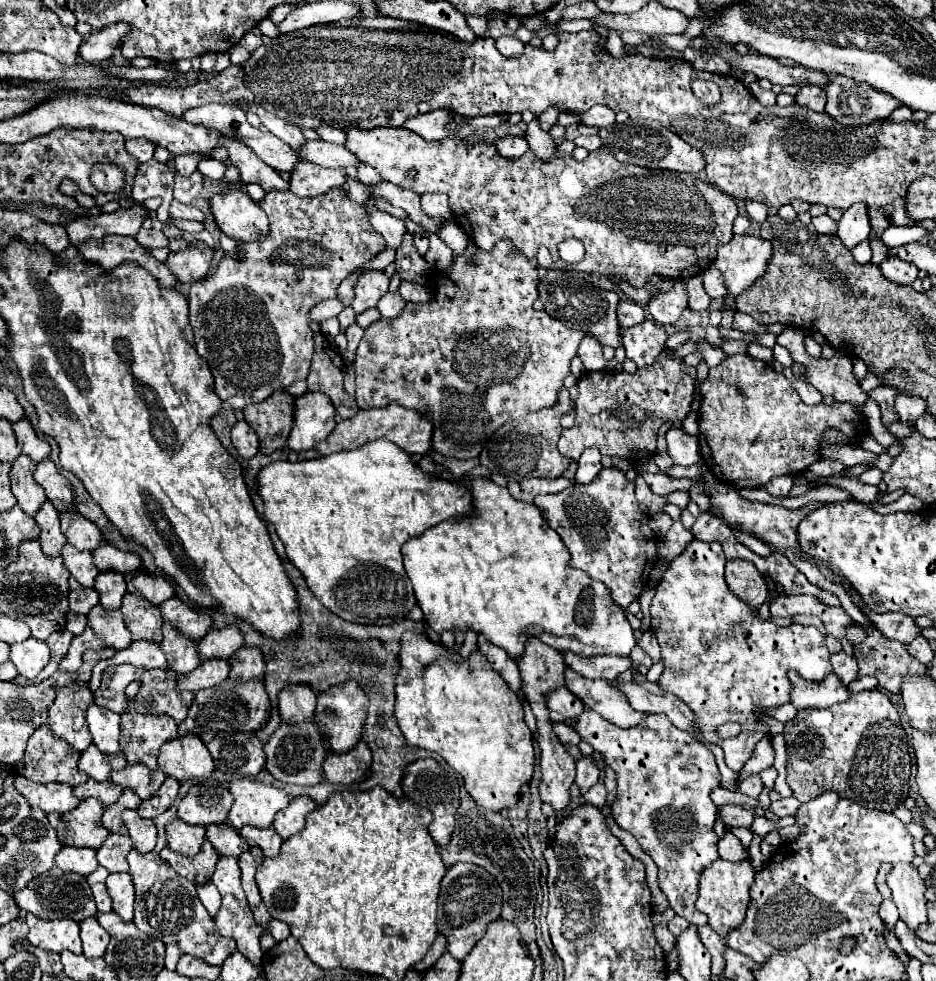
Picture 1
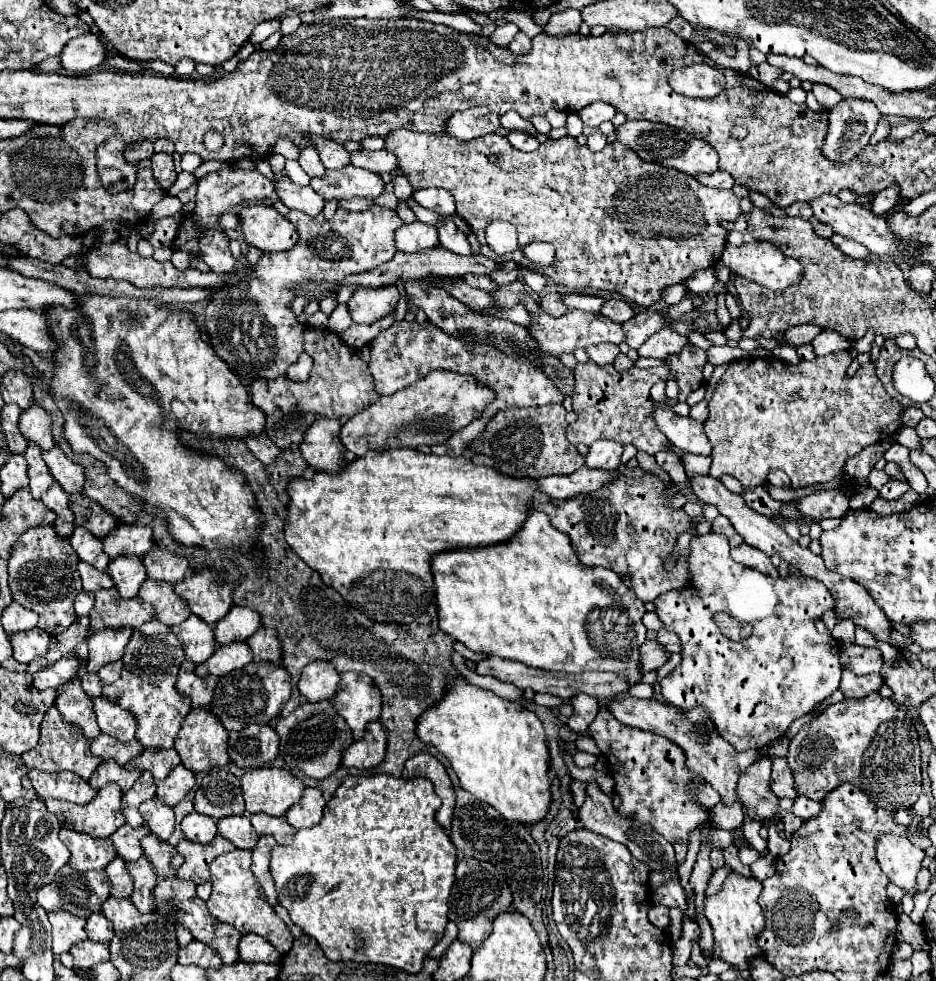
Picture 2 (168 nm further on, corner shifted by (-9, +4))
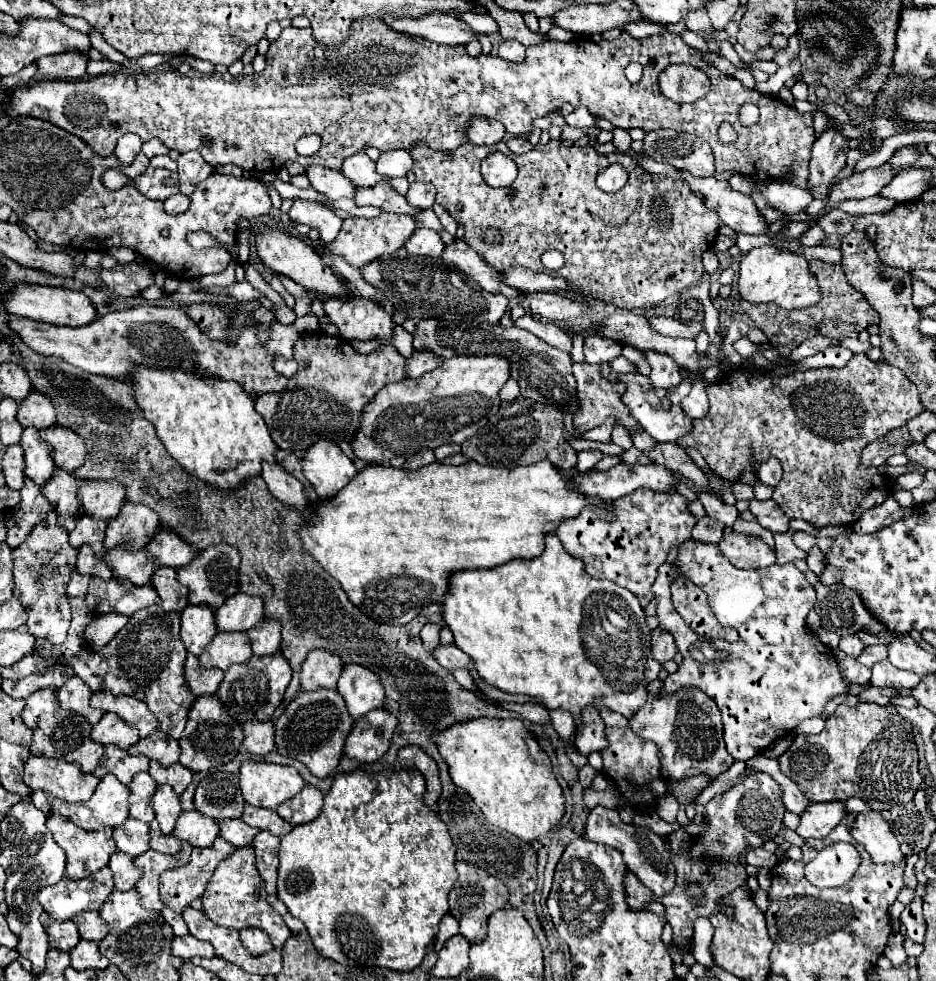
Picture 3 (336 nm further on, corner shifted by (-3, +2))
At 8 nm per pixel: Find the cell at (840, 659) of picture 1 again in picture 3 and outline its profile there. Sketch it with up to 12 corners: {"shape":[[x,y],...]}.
{"shape":[[887,646],[865,648],[857,662],[873,668],[887,658]]}

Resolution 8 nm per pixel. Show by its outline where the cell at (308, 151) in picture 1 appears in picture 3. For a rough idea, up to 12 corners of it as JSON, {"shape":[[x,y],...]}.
{"shape":[[407,150],[381,152],[377,172],[389,178],[407,176],[413,158]]}

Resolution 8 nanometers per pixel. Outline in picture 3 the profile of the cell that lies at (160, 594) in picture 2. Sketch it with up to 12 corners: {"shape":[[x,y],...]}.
{"shape":[[161,566],[155,586],[161,608],[181,612],[187,606],[187,588],[177,572]]}

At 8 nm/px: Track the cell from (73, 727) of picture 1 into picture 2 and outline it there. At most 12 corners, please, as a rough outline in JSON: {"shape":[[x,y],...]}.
{"shape":[[79,680],[59,688],[55,706],[85,738],[101,734]]}

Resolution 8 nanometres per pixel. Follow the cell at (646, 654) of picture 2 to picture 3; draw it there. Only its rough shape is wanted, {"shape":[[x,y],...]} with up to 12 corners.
{"shape":[[657,626],[651,632],[653,656],[659,662],[677,654],[673,636]]}

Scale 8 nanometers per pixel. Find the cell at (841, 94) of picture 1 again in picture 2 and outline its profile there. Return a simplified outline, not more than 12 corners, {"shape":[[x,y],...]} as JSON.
{"shape":[[871,100],[829,110],[823,154],[849,162],[869,144],[881,114]]}

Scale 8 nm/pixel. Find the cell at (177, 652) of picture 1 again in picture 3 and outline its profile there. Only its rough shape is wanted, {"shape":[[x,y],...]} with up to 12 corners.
{"shape":[[189,604],[181,640],[199,656],[215,634],[215,612]]}

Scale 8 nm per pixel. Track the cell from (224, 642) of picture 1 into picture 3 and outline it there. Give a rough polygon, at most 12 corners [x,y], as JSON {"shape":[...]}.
{"shape":[[237,592],[215,612],[223,632],[247,632],[263,618],[263,600]]}

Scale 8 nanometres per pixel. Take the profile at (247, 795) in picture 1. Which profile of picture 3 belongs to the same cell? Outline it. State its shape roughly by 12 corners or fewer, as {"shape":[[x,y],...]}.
{"shape":[[245,760],[239,786],[247,804],[277,810],[301,792],[293,766]]}

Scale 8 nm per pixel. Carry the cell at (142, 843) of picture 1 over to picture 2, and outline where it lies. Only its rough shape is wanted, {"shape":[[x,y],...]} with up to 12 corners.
{"shape":[[157,798],[139,812],[149,832],[159,840],[173,834],[173,808]]}

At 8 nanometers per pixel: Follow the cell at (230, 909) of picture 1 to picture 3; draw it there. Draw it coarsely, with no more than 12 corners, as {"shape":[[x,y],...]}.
{"shape":[[253,848],[213,872],[203,912],[219,926],[261,928],[281,950],[291,930],[267,904]]}

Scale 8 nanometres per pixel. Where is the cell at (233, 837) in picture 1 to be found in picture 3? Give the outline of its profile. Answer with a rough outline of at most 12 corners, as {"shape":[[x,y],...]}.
{"shape":[[221,820],[219,836],[229,844],[251,846],[257,828],[243,820]]}

